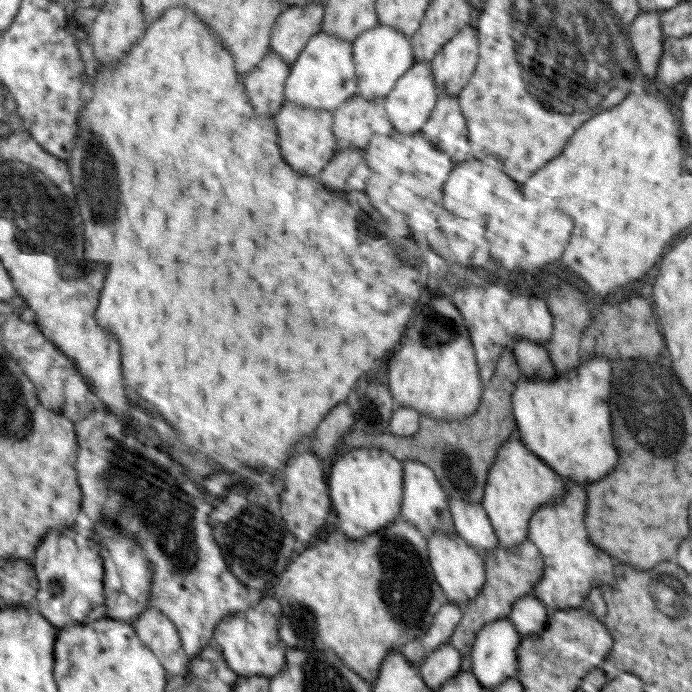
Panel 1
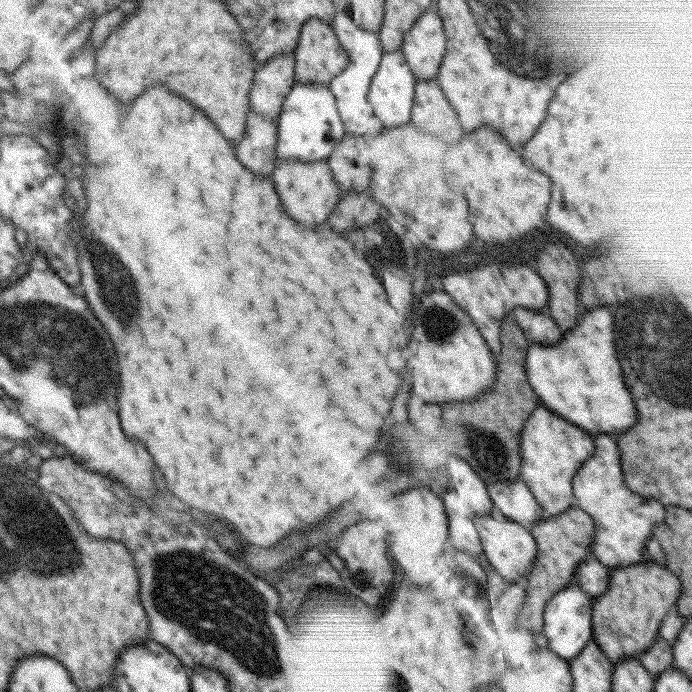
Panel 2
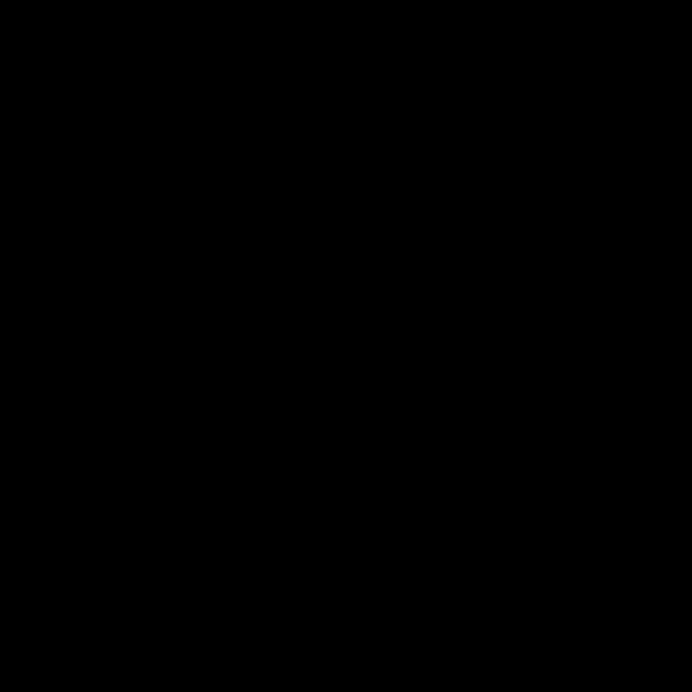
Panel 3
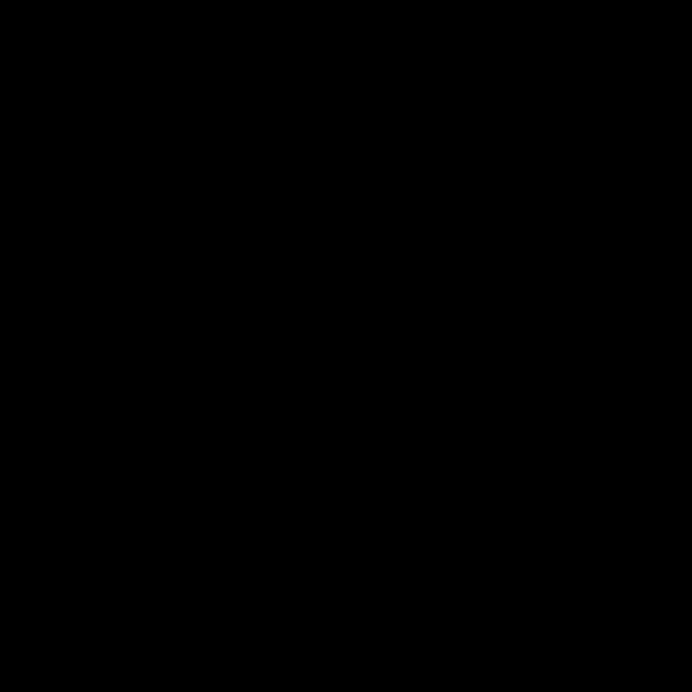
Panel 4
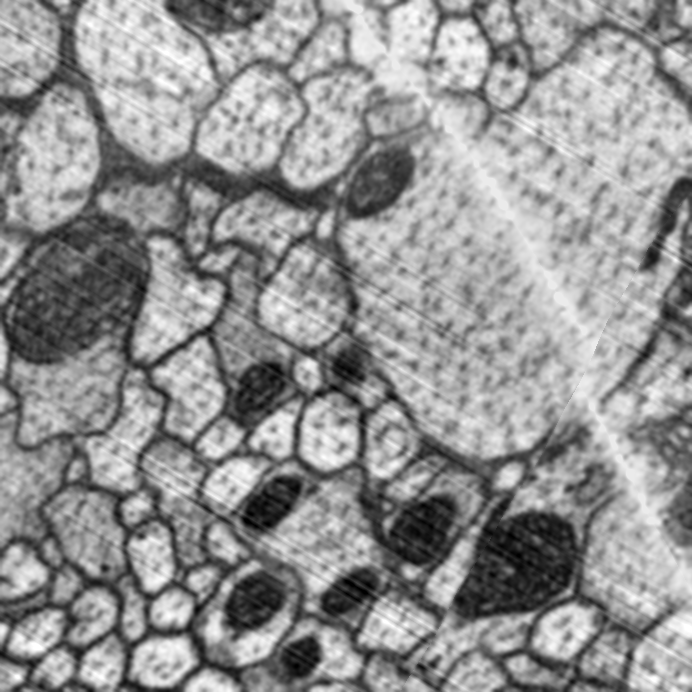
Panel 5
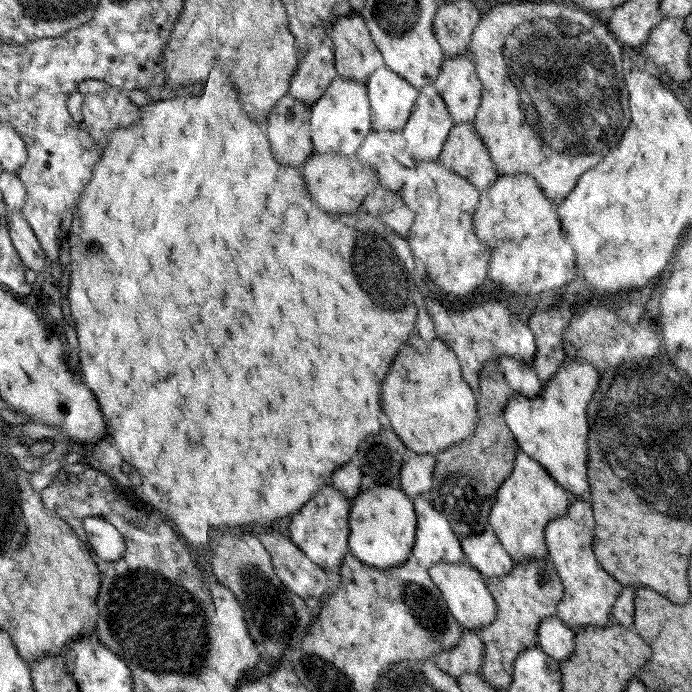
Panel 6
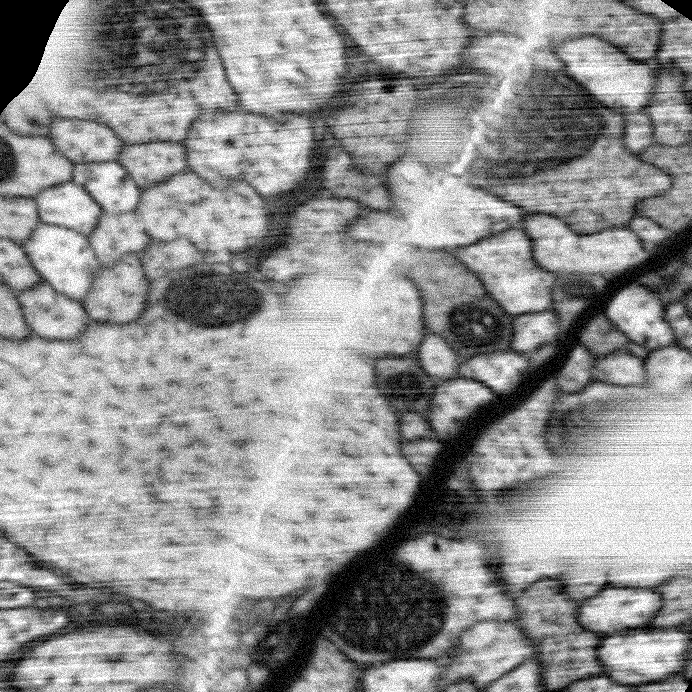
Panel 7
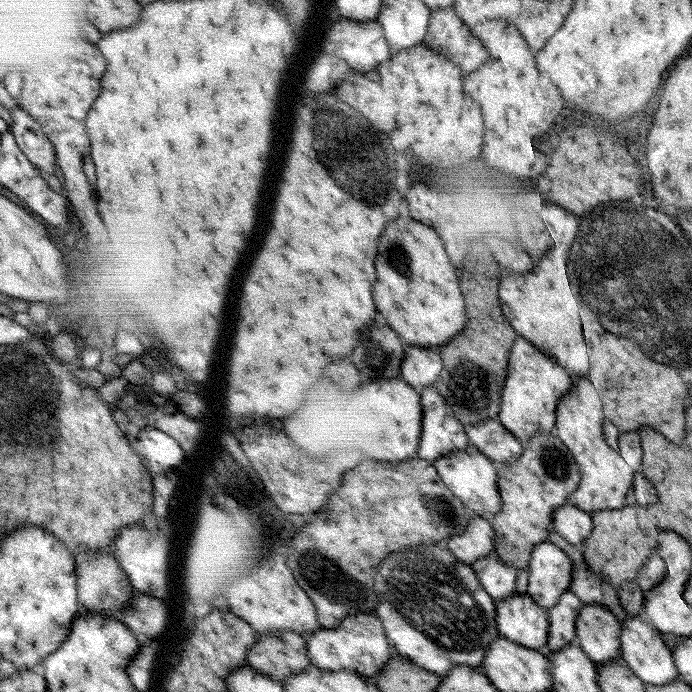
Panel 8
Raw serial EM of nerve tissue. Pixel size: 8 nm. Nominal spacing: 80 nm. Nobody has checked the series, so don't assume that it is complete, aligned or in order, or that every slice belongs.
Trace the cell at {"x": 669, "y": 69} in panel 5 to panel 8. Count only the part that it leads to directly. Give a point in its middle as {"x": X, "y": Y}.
{"x": 111, "y": 6}

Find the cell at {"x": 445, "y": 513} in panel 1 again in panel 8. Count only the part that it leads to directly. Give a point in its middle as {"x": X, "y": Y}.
{"x": 443, "y": 433}

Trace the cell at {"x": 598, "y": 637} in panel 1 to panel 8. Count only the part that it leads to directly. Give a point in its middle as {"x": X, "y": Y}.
{"x": 620, "y": 542}

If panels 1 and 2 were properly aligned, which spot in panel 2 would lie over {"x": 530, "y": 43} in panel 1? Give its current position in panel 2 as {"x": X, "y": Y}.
{"x": 492, "y": 19}

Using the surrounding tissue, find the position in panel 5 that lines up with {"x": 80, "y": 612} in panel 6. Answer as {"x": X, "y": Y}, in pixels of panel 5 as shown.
{"x": 600, "y": 566}

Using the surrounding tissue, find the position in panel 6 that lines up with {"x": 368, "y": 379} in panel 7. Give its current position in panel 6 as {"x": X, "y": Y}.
{"x": 365, "y": 421}

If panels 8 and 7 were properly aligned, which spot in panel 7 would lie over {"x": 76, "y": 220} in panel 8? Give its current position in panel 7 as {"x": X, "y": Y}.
{"x": 83, "y": 604}

